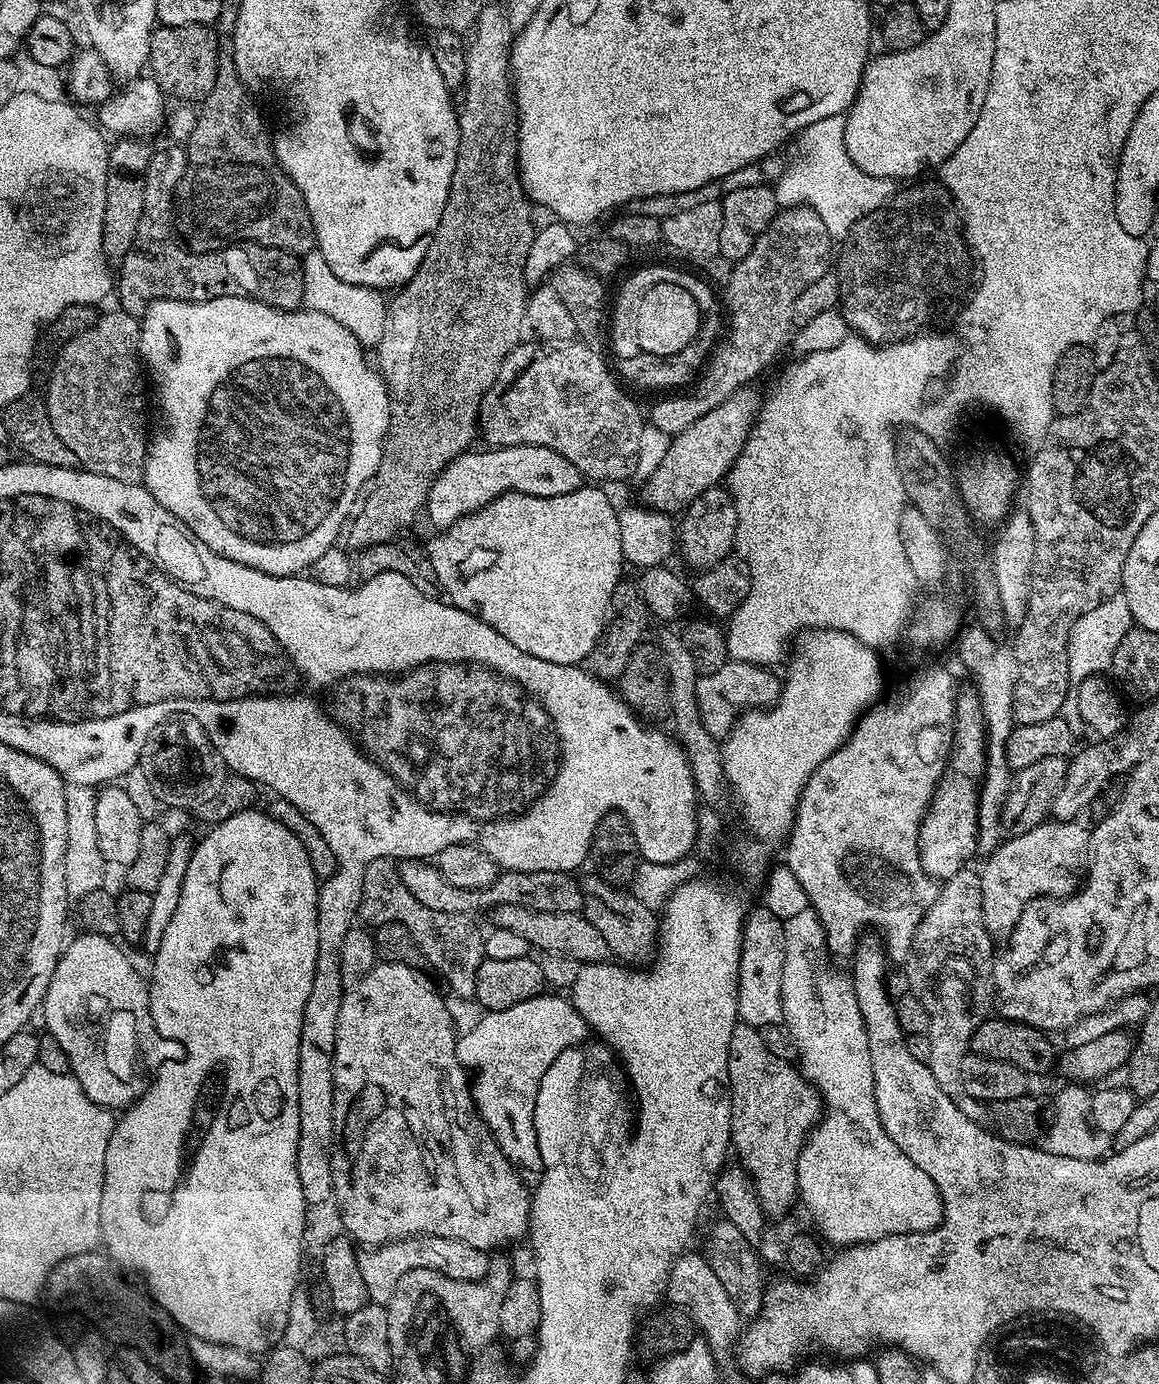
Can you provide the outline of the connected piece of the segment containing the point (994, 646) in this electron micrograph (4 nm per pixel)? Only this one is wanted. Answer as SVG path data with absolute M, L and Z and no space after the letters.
M970 624L966 629L963 627L956 636L956 652L963 666L974 678L974 690L979 694L985 726L985 765L979 796L977 834L977 851L984 856L991 855L1002 842L1001 807L1012 784L1012 769L1007 756L1008 740L1016 727L1013 718L1013 692L1018 674L1017 659L1009 645L1002 645L997 640L999 639L993 633L977 624Z

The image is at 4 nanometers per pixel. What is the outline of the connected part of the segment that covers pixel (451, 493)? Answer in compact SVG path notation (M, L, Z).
M509 444L492 446L489 452L469 450L454 458L437 475L436 481L428 491L426 517L433 524L433 529L448 528L455 520L477 512L494 498L507 492L521 492L538 498L554 498L563 492L573 492L581 487L582 477L579 470L562 454L546 446L533 444Z

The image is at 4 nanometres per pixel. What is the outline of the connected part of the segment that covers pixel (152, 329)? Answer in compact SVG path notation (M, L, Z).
M154 300L142 313L140 325L140 355L147 371L148 368L152 371L153 382L157 384L156 392L160 395L160 412L164 415L165 424L164 432L157 436L155 433L148 445L142 481L144 487L151 492L152 499L158 501L161 508L170 510L170 514L186 522L186 526L190 526L193 534L206 542L210 550L274 576L303 573L317 561L320 554L326 553L328 548L337 543L336 531L345 527L346 517L353 511L352 500L361 499L360 484L367 485L370 478L375 476L376 467L380 465L386 422L392 413L386 402L383 379L378 378L375 371L368 372L368 360L360 356L362 346L359 342L336 324L334 318L315 314L300 315L281 314L278 309L266 308L257 300Z

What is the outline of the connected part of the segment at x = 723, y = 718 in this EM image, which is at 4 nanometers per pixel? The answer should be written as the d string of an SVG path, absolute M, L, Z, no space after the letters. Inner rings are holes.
M729 658L718 670L705 672L697 679L696 701L702 718L702 726L710 730L715 740L723 741L741 712L759 710L775 701L780 695L782 680L772 672L775 671L768 666Z

